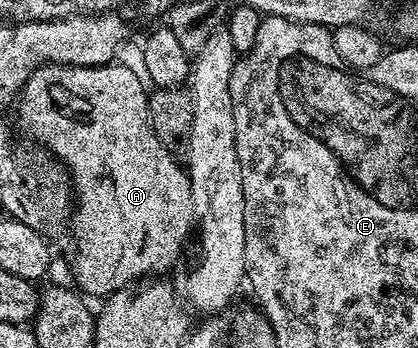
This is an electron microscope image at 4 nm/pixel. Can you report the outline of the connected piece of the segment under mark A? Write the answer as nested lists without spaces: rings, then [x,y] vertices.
[[[119,64],[43,65],[41,68],[35,69],[33,75],[23,84],[22,94],[17,101],[17,106],[19,105],[19,125],[23,128],[24,135],[32,137],[39,145],[48,145],[51,148],[52,155],[63,160],[61,165],[69,174],[69,181],[73,186],[74,200],[75,197],[79,200],[79,206],[75,209],[75,218],[71,221],[71,229],[75,232],[75,258],[71,261],[71,273],[75,276],[76,283],[74,282],[74,284],[88,298],[99,297],[98,299],[106,299],[117,289],[126,286],[128,283],[135,283],[140,279],[150,278],[152,275],[166,274],[163,272],[178,259],[179,252],[182,251],[183,244],[187,241],[187,236],[190,233],[192,236],[193,222],[197,217],[195,204],[193,203],[191,179],[187,175],[186,168],[180,162],[179,165],[175,162],[176,154],[172,150],[166,149],[161,143],[161,139],[157,139],[157,135],[151,126],[151,116],[147,113],[149,93],[148,90],[143,90],[143,85],[145,86],[144,78],[138,72],[135,74],[129,66]]]

